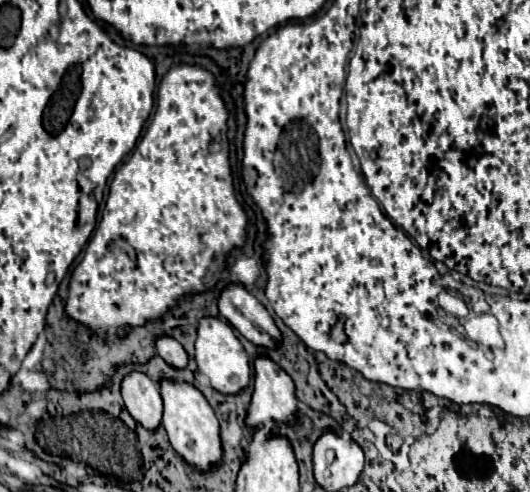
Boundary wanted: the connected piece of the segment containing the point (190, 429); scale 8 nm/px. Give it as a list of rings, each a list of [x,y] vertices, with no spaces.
[[[163,377],[159,381],[159,391],[163,397],[163,427],[169,435],[173,449],[197,471],[205,473],[221,461],[221,439],[219,421],[199,389],[185,381],[173,381]]]

